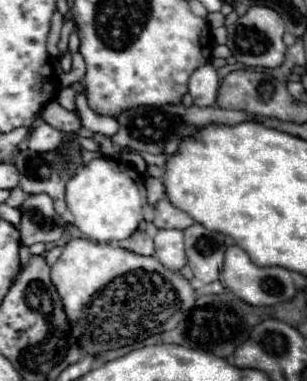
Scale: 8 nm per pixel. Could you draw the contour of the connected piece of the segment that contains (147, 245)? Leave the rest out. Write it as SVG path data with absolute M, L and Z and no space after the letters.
M144 231L132 233L128 239L120 241L118 245L132 251L132 253L138 253L138 255L154 255L154 243Z

